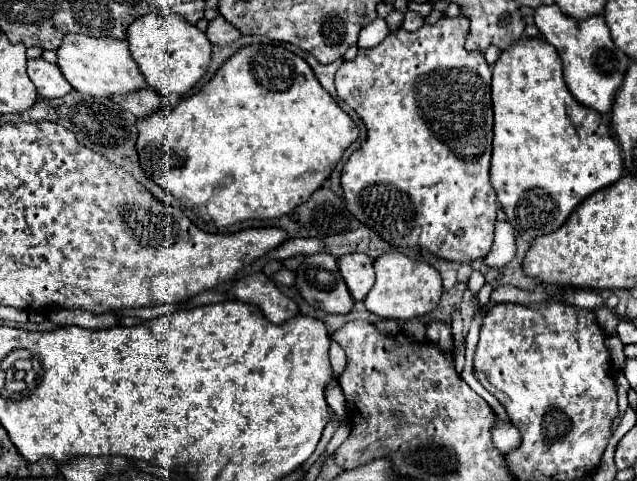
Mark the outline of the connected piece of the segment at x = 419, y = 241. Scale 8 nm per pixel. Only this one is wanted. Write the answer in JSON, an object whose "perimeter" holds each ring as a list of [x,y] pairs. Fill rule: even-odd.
{"perimeter":[[[465,16],[441,18],[437,24],[415,32],[403,28],[371,50],[359,50],[357,58],[343,62],[335,74],[335,88],[367,126],[367,142],[349,156],[341,172],[347,208],[359,222],[375,230],[395,248],[421,246],[439,258],[471,262],[485,258],[493,244],[497,222],[497,196],[489,180],[493,108],[491,68],[483,54],[463,48],[469,32]],[[463,230],[463,236],[457,232]]]}

